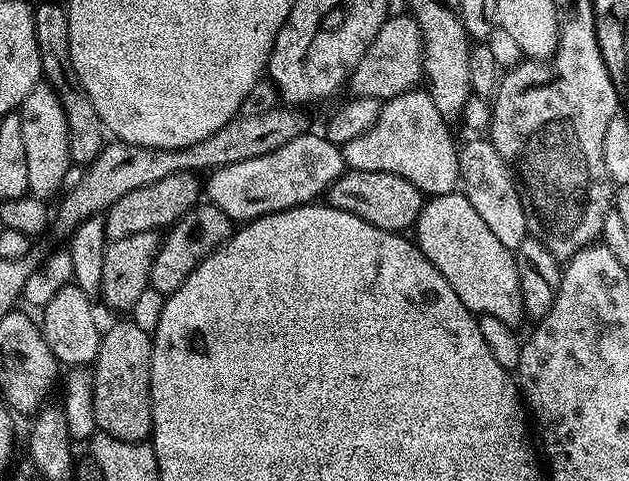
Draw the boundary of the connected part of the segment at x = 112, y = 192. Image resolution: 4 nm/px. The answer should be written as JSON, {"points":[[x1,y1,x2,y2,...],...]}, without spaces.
{"points":[[276,107,273,111,265,111,265,115,240,115,225,123,221,131,213,131,209,139,201,139,201,143,193,143,180,149,141,147,118,139,108,140,97,159,93,159,83,169,81,183,62,194,58,202,59,210,56,213,54,210,53,213,53,233,55,229,57,236,70,238,82,221,92,215,106,214,107,209,113,207,117,199,121,199,121,195,129,195,129,191,137,191,137,187,149,187,161,179,169,179,169,175,203,175,208,171,229,167,233,163,245,163,245,159,257,159,257,155,269,155,269,151,285,147,285,143,304,132,303,117,299,113,302,112,291,107]]}

